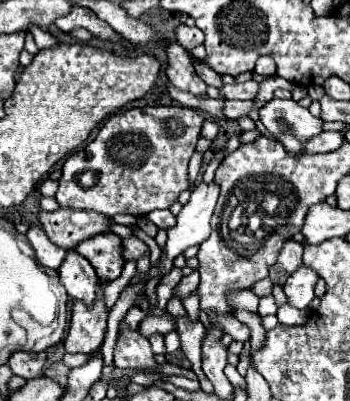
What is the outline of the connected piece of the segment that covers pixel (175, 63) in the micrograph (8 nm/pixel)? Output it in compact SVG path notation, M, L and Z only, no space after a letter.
M176 42L164 44L166 50L166 76L168 80L186 92L192 92L196 96L204 96L206 94L206 84L202 82L202 78L194 72L192 64L190 64L190 54Z

